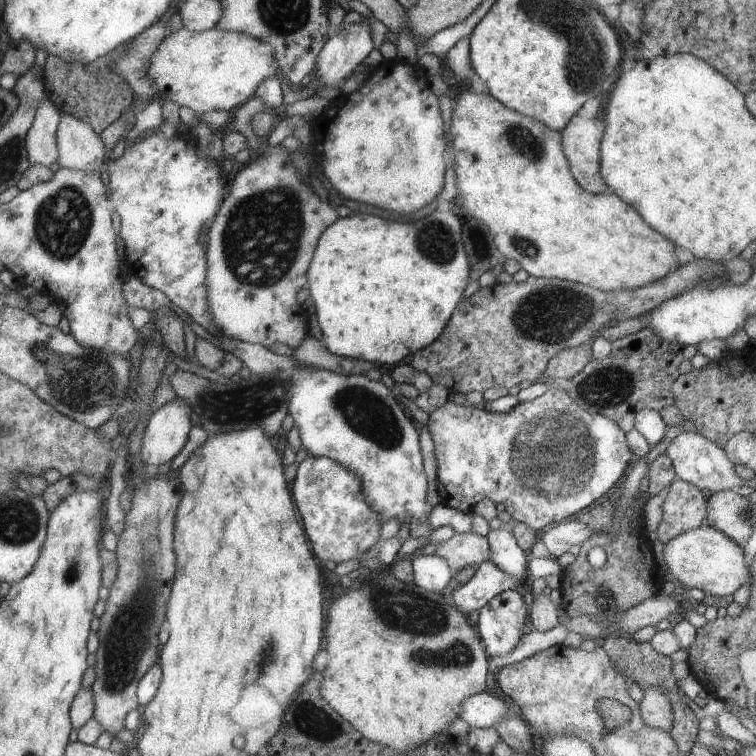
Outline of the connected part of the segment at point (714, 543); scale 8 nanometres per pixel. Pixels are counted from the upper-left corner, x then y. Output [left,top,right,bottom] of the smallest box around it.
[661,525,752,597]

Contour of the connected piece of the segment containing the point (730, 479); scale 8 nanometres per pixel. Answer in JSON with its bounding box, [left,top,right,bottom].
[665,432,746,493]

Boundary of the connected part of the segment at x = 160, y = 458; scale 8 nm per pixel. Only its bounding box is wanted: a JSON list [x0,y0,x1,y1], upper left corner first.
[138,397,193,469]

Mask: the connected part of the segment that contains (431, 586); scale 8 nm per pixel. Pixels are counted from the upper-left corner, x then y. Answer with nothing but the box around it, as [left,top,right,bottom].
[413,554,453,592]

